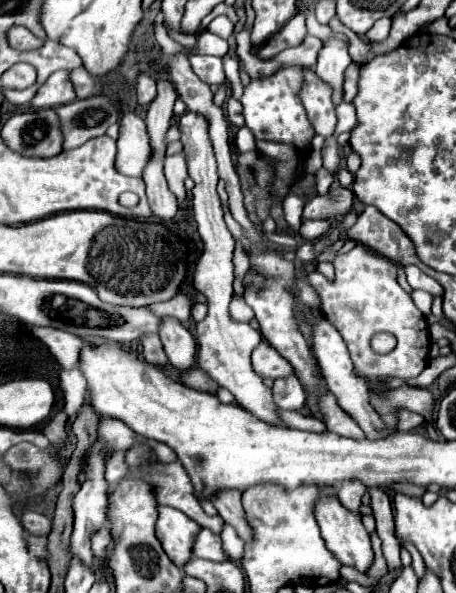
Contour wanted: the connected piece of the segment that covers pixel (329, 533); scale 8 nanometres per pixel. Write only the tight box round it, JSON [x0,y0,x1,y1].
[316,488,374,574]

